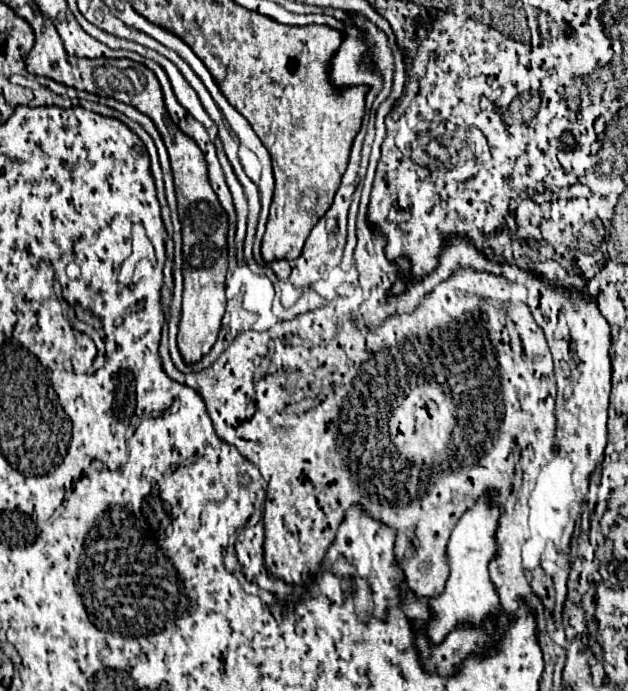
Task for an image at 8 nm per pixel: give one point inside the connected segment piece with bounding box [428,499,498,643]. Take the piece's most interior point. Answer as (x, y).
(469, 597)

